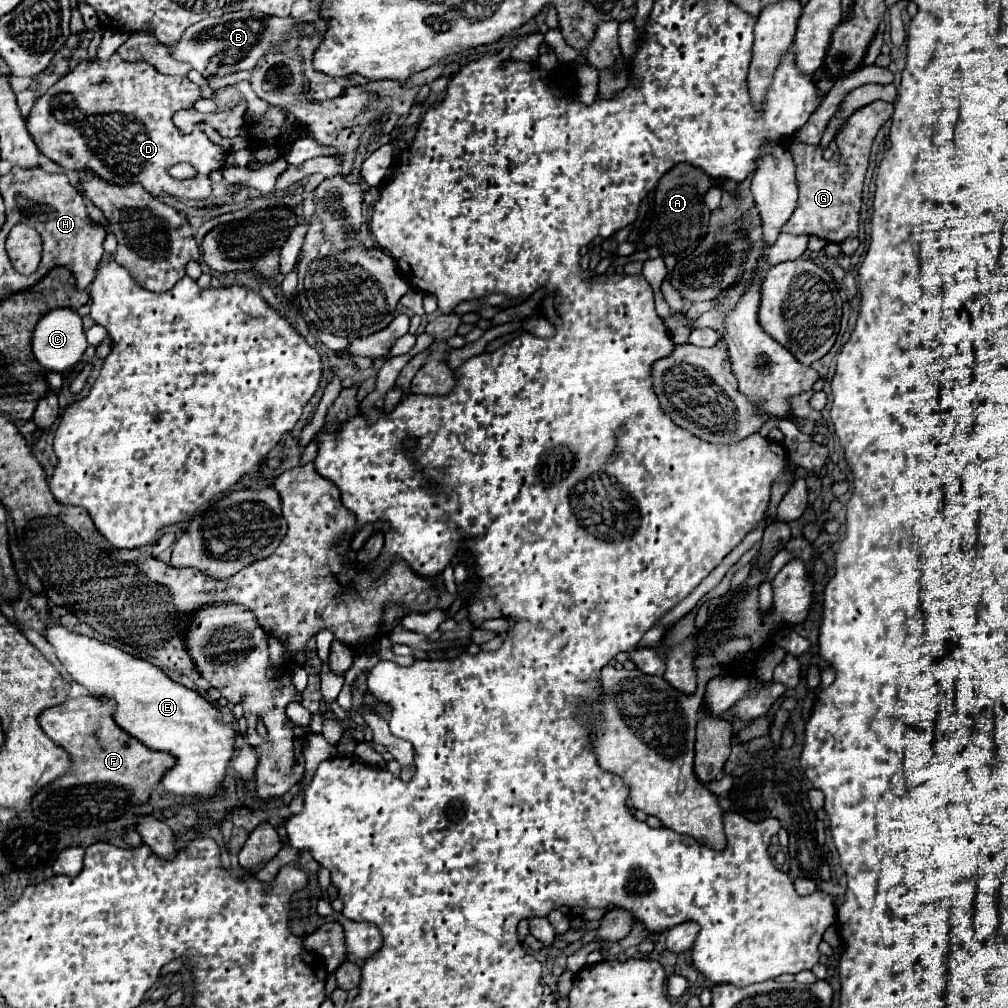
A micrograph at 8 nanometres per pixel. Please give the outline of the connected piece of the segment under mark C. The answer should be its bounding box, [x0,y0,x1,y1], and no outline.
[33,308,87,372]

